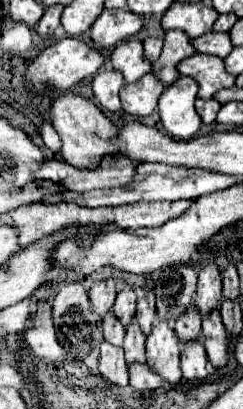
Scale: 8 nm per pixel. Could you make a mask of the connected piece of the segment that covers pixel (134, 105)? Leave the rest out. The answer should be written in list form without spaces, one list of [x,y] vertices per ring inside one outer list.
[[[155,73],[143,75],[135,83],[127,83],[121,89],[121,105],[123,111],[135,117],[151,115],[157,109],[157,101],[163,93],[165,85],[155,77]]]

